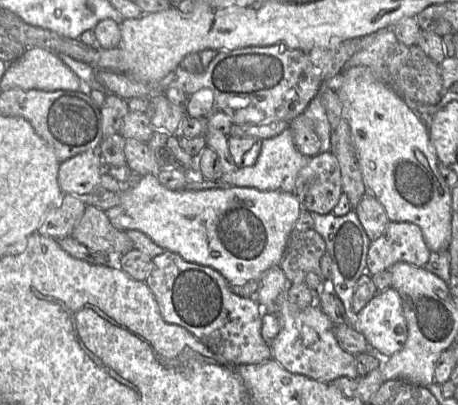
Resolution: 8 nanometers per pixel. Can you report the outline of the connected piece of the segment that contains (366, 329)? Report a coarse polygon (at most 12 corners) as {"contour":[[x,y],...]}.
{"contour":[[390,287],[357,313],[380,358],[400,351],[408,335],[401,297]]}

